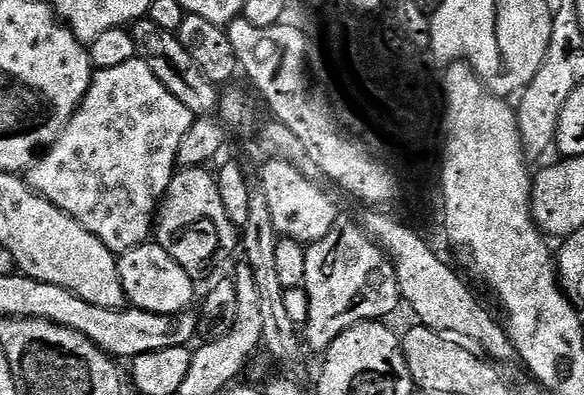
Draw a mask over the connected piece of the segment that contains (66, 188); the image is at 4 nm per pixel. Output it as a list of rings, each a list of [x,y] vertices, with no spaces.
[[[139,56],[126,60],[126,64],[118,64],[118,68],[96,70],[93,73],[90,88],[84,99],[80,101],[80,106],[74,112],[70,124],[66,124],[62,136],[58,136],[56,143],[36,159],[31,170],[27,171],[26,181],[37,194],[50,200],[50,204],[54,204],[59,210],[66,212],[74,220],[78,220],[78,224],[82,224],[82,228],[86,228],[86,232],[98,236],[98,240],[102,240],[102,244],[106,244],[106,248],[110,248],[114,252],[133,250],[135,246],[145,245],[147,238],[144,237],[147,234],[149,237],[150,214],[148,218],[148,206],[153,205],[152,207],[155,207],[168,191],[168,181],[171,180],[178,166],[176,157],[180,147],[180,138],[186,136],[186,132],[190,132],[193,121],[194,116],[190,112],[190,108],[186,108],[186,104],[176,100],[166,90],[166,84],[162,84],[162,80],[158,80],[158,76],[154,76],[154,72],[150,72],[150,64],[143,62]]]

